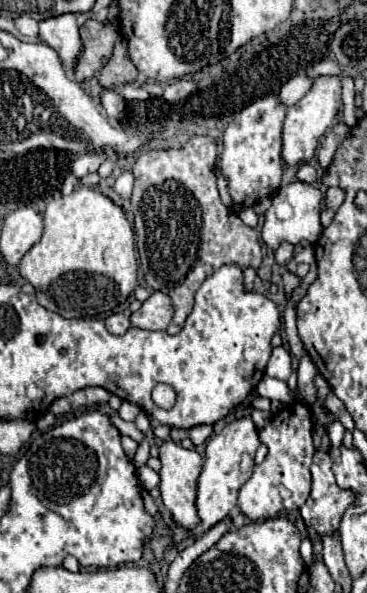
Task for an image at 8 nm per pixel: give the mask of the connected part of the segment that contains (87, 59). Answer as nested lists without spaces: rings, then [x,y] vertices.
[[[94,19],[86,21],[80,27],[80,33],[82,33],[84,51],[74,69],[74,75],[78,81],[86,81],[90,77],[94,77],[110,61],[114,43],[120,33],[118,33],[118,25],[98,23]]]

